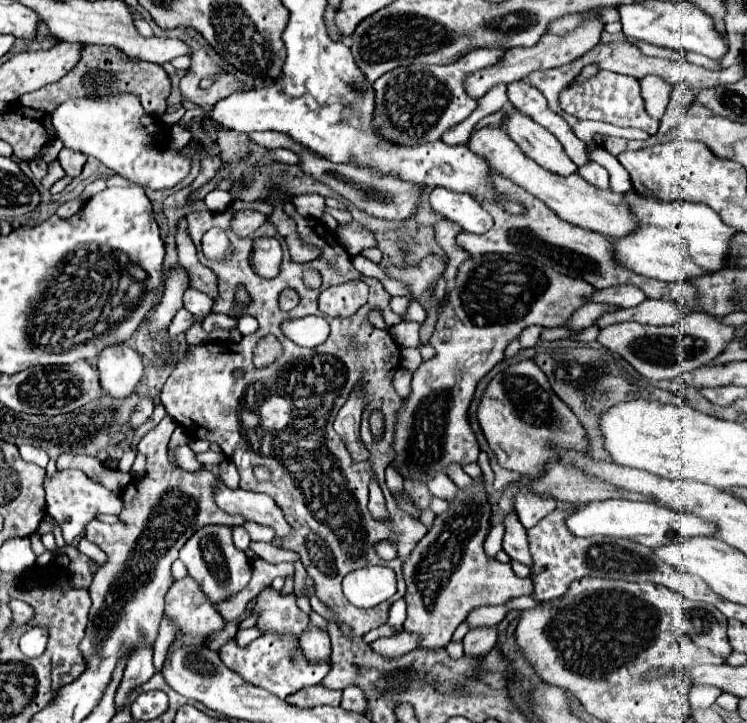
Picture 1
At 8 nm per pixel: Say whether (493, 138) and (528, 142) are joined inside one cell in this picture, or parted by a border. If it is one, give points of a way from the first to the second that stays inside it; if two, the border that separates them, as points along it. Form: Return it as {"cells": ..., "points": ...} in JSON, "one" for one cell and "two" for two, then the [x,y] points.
{"cells":"two","points":[[504,127],[508,136],[519,146],[524,156],[530,157],[543,169],[555,175],[565,177],[578,173]]}

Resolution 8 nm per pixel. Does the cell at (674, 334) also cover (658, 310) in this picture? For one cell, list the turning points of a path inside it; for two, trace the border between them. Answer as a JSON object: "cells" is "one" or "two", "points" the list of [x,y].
{"cells":"two","points":[[598,329],[622,322],[637,322],[648,326],[675,325],[684,316]]}

